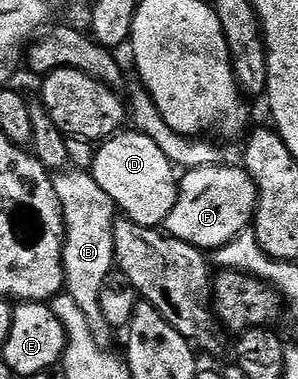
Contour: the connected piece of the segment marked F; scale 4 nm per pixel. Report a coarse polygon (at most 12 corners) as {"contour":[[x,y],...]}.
{"contour":[[240,164],[186,170],[164,232],[214,251],[254,220]]}

